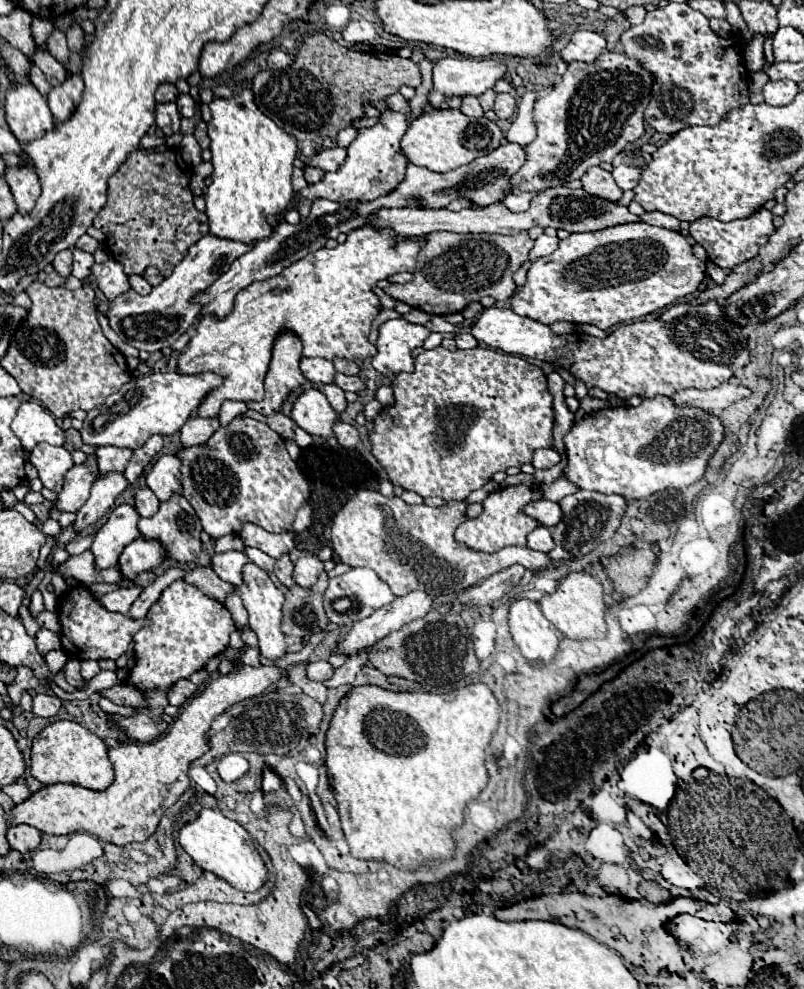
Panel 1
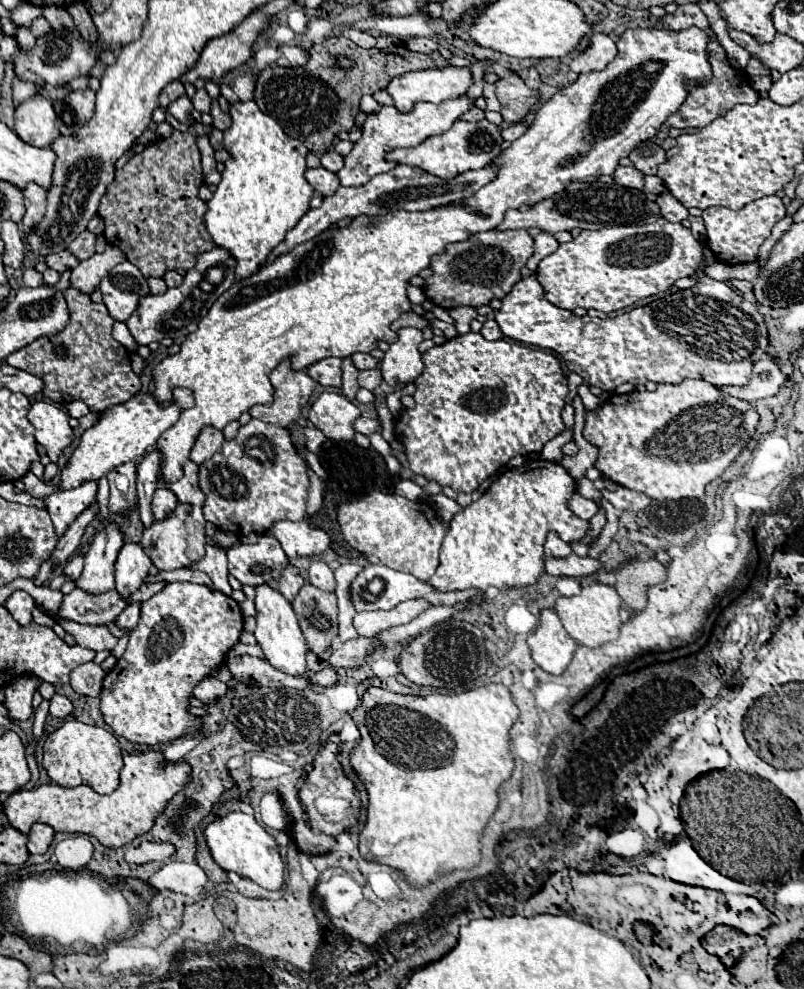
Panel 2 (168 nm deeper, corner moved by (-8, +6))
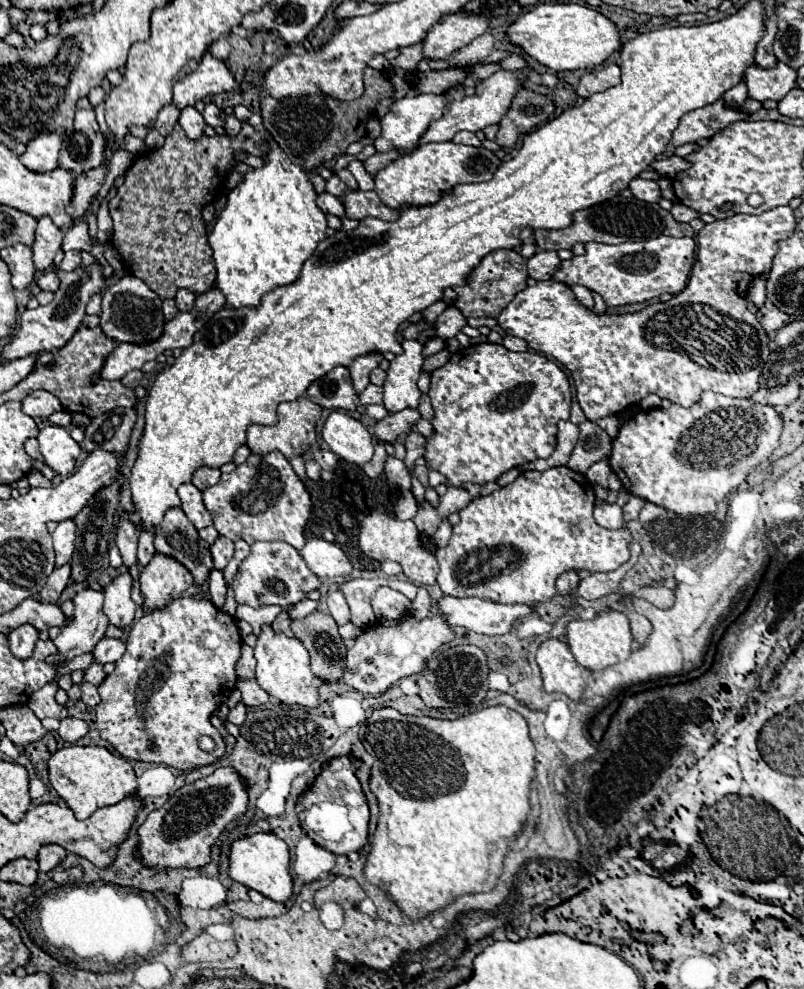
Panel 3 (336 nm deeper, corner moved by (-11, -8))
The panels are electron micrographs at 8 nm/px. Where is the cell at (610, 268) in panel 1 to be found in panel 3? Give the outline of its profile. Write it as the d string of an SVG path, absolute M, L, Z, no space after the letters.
M658 236L646 242L624 242L616 246L588 242L584 256L574 256L560 264L554 280L570 286L582 284L588 290L602 294L608 306L624 306L658 298L664 292L678 294L686 288L692 266L696 260L694 238L670 238Z

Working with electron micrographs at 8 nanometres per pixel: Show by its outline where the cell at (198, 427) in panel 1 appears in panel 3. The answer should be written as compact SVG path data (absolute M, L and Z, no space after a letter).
M200 468L200 470L196 470L196 474L192 478L192 484L198 490L206 490L208 486L214 486L218 480L220 480L220 470L216 470L216 468Z

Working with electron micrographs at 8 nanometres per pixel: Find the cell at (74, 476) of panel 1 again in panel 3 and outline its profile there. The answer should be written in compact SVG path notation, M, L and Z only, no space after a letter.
M74 520L60 522L58 528L52 532L54 538L54 550L56 550L56 568L70 562L70 556L74 552L74 538L76 538L76 524Z

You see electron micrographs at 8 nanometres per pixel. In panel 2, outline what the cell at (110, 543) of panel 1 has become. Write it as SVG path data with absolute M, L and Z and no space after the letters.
M117 522L107 524L95 536L89 552L85 554L83 574L75 584L91 594L113 590L115 588L115 562L123 544L125 544L125 534L121 526Z

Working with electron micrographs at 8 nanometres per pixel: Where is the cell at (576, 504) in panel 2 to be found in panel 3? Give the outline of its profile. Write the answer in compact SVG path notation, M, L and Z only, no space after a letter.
M598 504L594 508L594 520L604 526L604 528L624 528L626 522L624 522L624 512L618 504Z

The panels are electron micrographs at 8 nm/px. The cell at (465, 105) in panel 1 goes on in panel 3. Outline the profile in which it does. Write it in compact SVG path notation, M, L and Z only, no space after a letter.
M458 132L454 138L452 138L454 144L468 144L468 146L480 146L480 140L476 138L474 132Z

